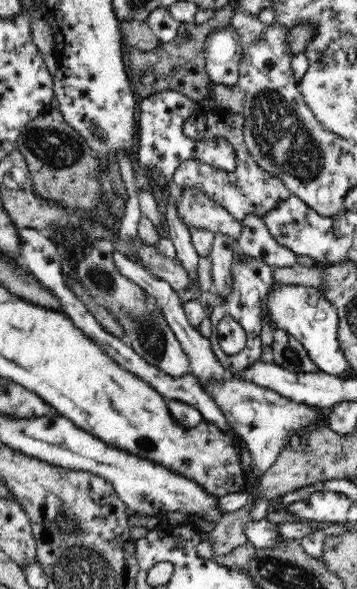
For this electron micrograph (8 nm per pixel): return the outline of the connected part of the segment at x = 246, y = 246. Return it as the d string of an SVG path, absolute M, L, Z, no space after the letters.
M249 214L241 220L241 234L236 244L241 252L250 258L266 262L272 268L291 268L298 263L298 254L279 244L271 236L264 219L255 214Z

